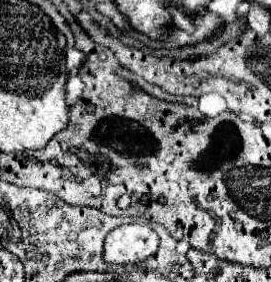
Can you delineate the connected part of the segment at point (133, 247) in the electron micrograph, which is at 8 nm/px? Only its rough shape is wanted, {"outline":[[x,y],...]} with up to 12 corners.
{"outline":[[125,224],[107,234],[107,264],[139,264],[157,252],[147,224]]}

